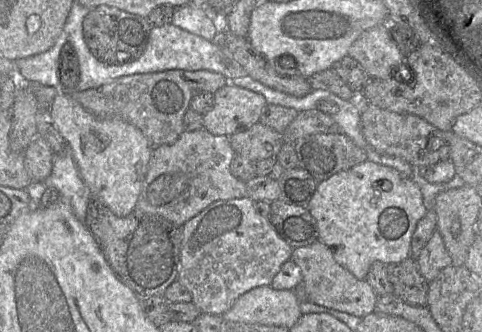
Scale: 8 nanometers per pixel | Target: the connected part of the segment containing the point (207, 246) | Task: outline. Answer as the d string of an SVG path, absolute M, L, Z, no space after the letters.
M249 197L215 201L182 226L183 237L180 251L180 267L177 280L191 293L191 302L200 310L201 313L213 315L225 314L233 306L235 301L244 293L255 287L271 285L273 278L280 271L281 266L286 261L291 259L293 249L279 236L269 219L262 217L256 212L254 204L255 201Z

